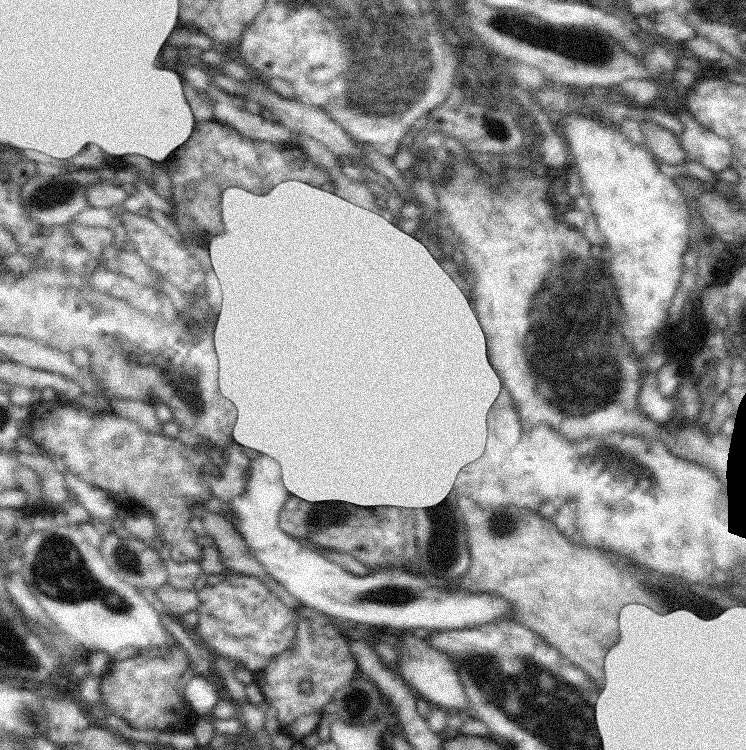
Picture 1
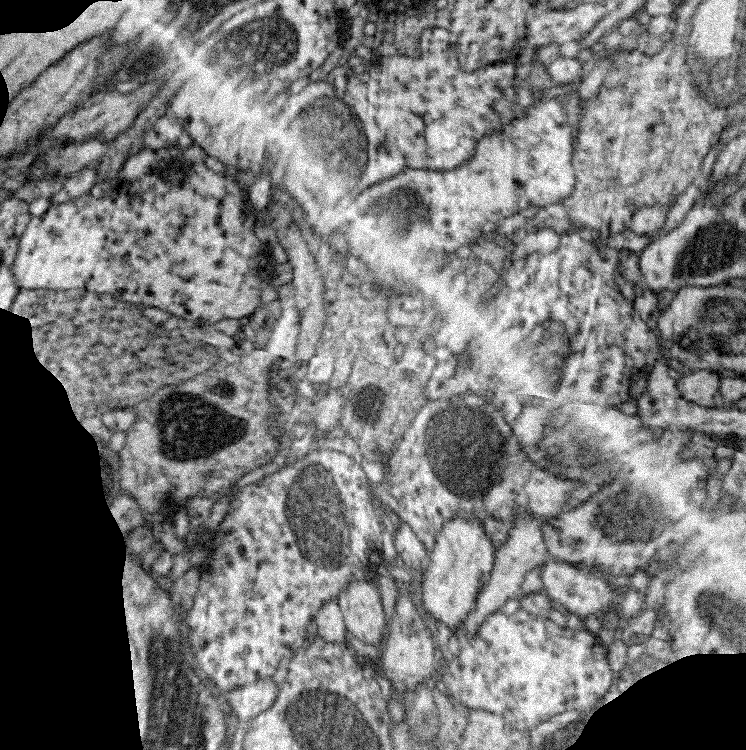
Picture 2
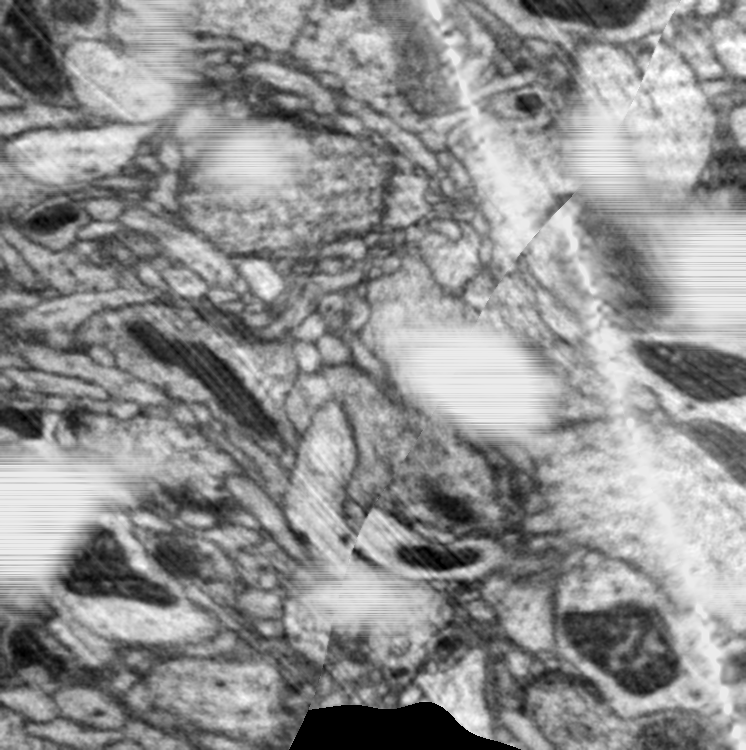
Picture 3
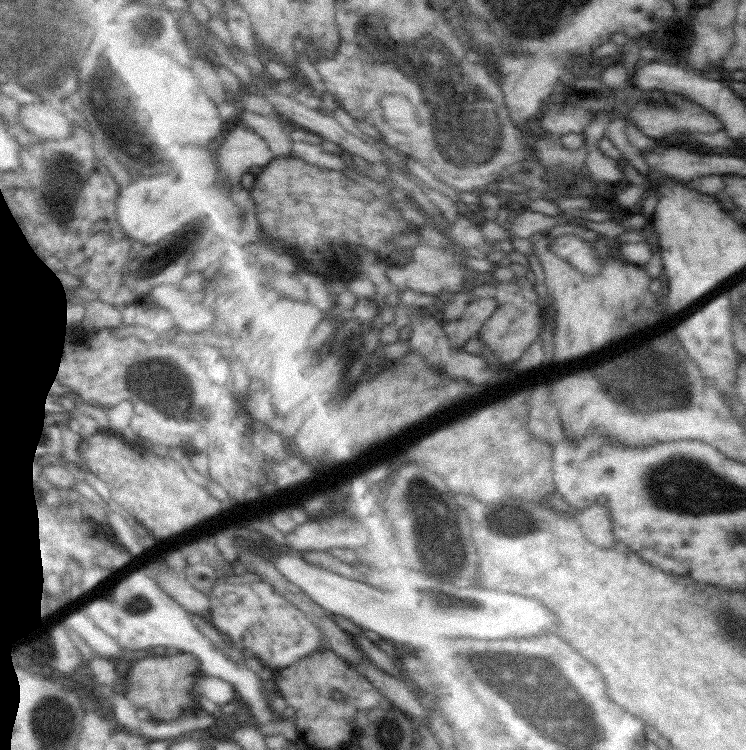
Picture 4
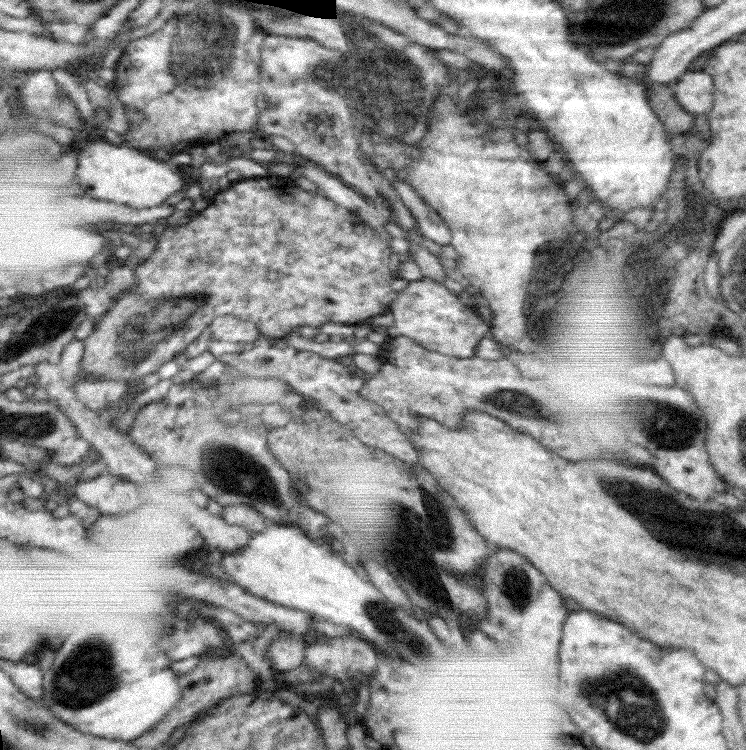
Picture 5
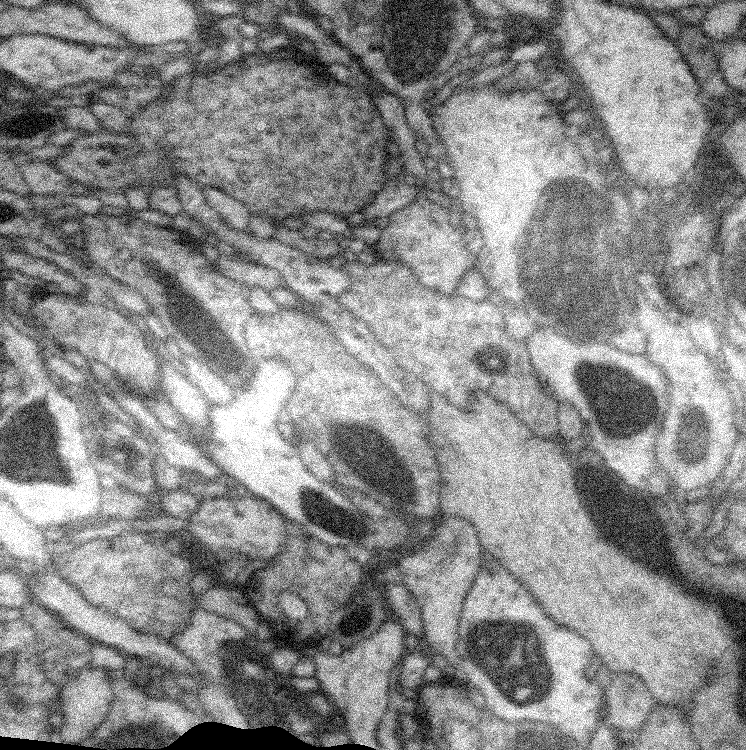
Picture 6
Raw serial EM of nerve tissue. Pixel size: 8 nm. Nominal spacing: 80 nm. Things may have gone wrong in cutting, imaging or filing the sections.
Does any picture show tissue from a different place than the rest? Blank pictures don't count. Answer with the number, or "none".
2

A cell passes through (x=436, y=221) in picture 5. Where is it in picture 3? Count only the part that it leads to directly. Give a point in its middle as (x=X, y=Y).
(x=412, y=55)

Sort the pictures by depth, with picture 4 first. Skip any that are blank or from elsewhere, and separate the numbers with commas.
4, 1, 3, 6, 5

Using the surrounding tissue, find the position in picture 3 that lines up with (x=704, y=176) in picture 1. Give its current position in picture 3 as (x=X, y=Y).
(x=737, y=90)

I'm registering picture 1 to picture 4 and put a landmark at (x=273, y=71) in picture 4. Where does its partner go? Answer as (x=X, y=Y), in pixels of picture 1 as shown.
(x=192, y=30)

